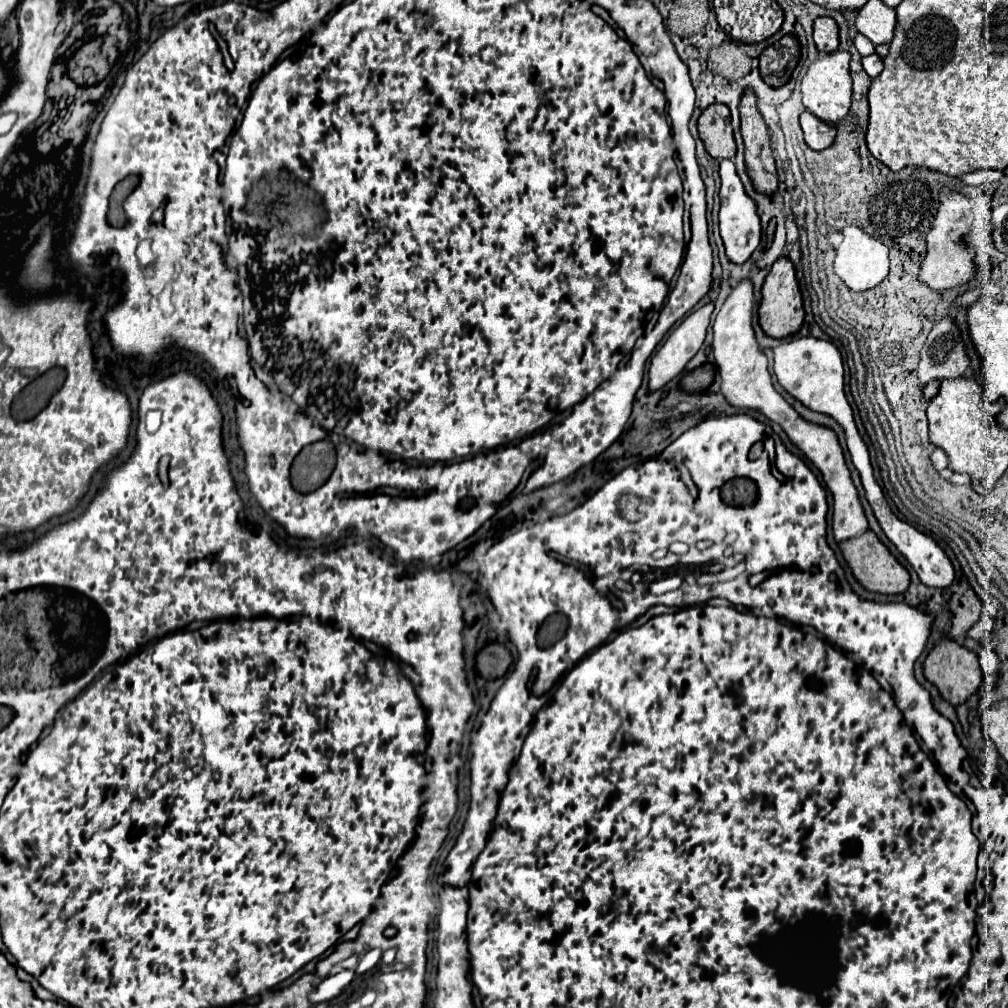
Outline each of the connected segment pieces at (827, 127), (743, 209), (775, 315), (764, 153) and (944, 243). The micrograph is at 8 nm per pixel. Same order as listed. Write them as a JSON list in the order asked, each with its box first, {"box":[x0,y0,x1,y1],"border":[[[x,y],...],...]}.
[{"box":[801,112,837,150],"border":[[[811,112],[801,114],[801,128],[805,134],[805,142],[813,150],[825,150],[833,144],[837,128],[831,124],[825,124],[823,120],[817,120]]]},{"box":[719,160,761,264],"border":[[[723,160],[719,174],[721,174],[721,190],[719,190],[719,196],[721,196],[721,210],[719,210],[721,238],[725,244],[727,258],[735,264],[743,264],[745,260],[749,260],[749,256],[753,254],[753,250],[761,242],[761,218],[757,214],[755,200],[751,200],[743,188],[743,182],[735,170],[735,162]]]},{"box":[759,256,805,338],"border":[[[781,256],[773,264],[769,276],[765,278],[761,294],[763,294],[763,298],[761,298],[761,306],[759,306],[759,322],[761,322],[761,328],[765,330],[765,334],[773,336],[773,338],[783,338],[783,336],[795,334],[801,328],[805,310],[803,310],[803,296],[799,290],[795,268],[789,258]]]},{"box":[739,90,779,194],"border":[[[745,90],[739,110],[741,110],[741,134],[745,140],[747,172],[757,190],[773,194],[777,190],[779,180],[775,172],[775,160],[771,154],[769,132],[757,110],[753,90]]]},{"box":[919,188,975,288],"border":[[[949,188],[941,190],[941,206],[939,212],[933,220],[933,228],[927,234],[927,258],[923,260],[921,266],[921,274],[919,280],[927,282],[931,288],[953,288],[959,284],[965,284],[973,278],[975,272],[975,248],[963,244],[963,238],[967,236],[967,232],[973,226],[973,206],[971,206],[971,198],[953,192]]]}]

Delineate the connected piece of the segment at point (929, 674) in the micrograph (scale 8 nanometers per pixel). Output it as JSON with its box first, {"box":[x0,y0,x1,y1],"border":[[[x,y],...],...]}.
{"box":[923,638,985,706],"border":[[[951,638],[941,640],[941,642],[929,652],[929,656],[925,658],[923,666],[925,666],[925,678],[927,678],[929,682],[933,682],[933,684],[939,688],[941,696],[943,696],[949,704],[953,704],[953,706],[959,706],[959,704],[963,704],[969,696],[977,694],[977,692],[981,690],[983,682],[985,682],[985,672],[983,672],[983,668],[981,668],[979,656],[977,656],[975,652],[967,650],[965,646],[957,644],[957,642],[951,640]]]}

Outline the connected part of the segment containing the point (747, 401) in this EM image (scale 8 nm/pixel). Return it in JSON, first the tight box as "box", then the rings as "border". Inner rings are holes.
{"box":[713,278,867,542],"border":[[[749,278],[741,280],[737,288],[729,294],[725,304],[721,306],[715,324],[713,324],[713,356],[717,374],[721,378],[721,392],[725,394],[727,402],[741,410],[761,410],[769,420],[783,426],[787,436],[803,450],[803,454],[821,470],[825,484],[833,492],[833,534],[837,542],[861,536],[867,528],[867,516],[859,498],[859,490],[853,484],[851,470],[845,462],[843,448],[839,444],[837,432],[819,426],[813,422],[807,422],[799,416],[799,412],[775,390],[771,374],[767,370],[767,356],[757,344],[755,330],[753,330],[753,282]]]}

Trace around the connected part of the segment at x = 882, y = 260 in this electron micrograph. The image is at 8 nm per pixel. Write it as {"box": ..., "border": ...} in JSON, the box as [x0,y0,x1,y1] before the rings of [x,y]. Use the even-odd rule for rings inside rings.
{"box":[835,226,889,292],"border":[[[847,226],[841,232],[845,238],[839,244],[837,256],[835,256],[837,276],[855,292],[863,292],[881,284],[889,276],[889,248],[857,226]]]}

